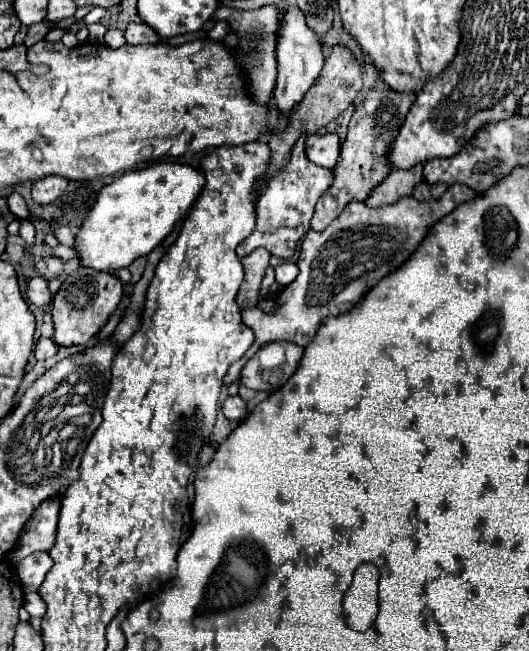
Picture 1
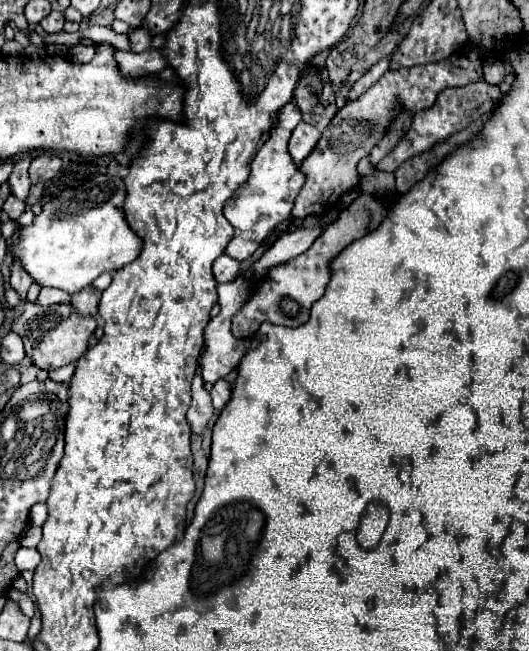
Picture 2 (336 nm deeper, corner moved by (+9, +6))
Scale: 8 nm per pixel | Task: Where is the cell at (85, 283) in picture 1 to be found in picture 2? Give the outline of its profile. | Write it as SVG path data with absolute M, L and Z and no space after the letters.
M24 301L22 313L14 319L12 331L16 331L26 347L26 355L38 365L40 369L58 369L72 361L78 361L86 349L88 339L92 337L96 329L94 317L84 317L72 309L70 303L58 303L58 305L40 305L38 301Z

